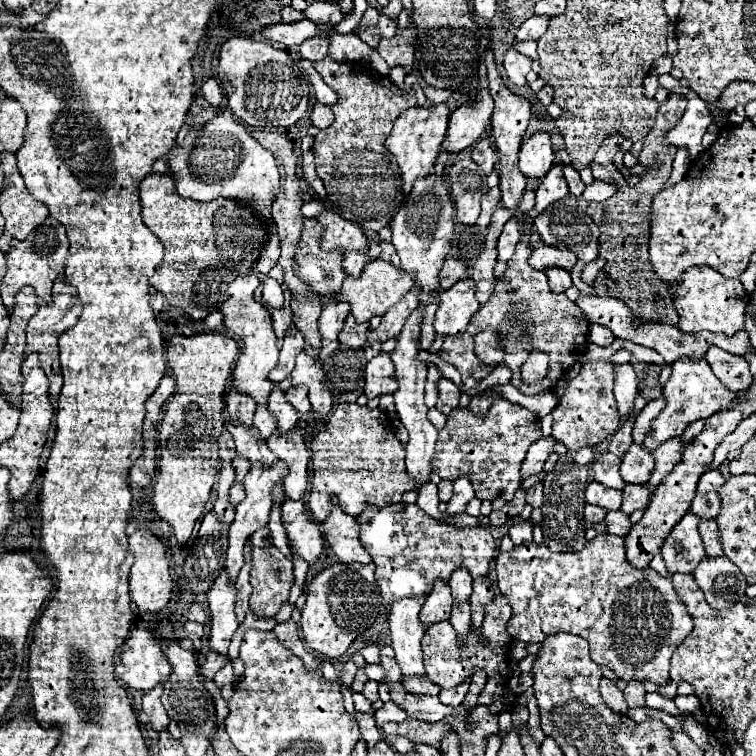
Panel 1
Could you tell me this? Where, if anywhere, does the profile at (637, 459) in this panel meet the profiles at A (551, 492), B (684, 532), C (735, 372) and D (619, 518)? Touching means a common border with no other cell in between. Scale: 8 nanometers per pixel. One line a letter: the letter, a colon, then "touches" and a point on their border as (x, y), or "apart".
A: apart
B: apart
C: apart
D: apart

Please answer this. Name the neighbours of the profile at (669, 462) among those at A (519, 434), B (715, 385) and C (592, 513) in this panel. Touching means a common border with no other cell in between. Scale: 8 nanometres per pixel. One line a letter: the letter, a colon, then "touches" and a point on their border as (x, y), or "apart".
A: apart
B: touches (664, 441)
C: apart

